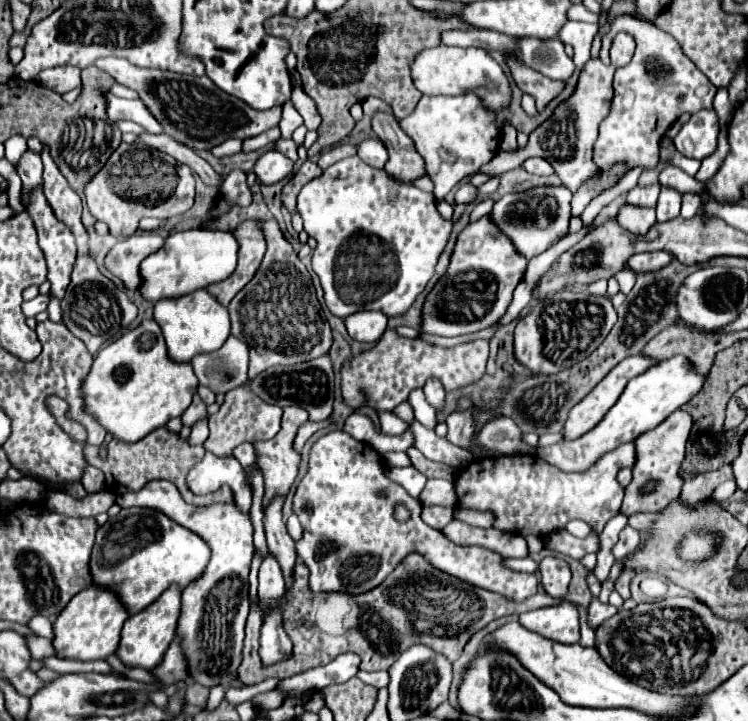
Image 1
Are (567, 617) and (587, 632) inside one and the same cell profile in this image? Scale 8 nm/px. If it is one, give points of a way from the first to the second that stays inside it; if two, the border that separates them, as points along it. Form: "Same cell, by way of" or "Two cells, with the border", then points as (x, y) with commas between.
Two cells, with the border (571, 602), (572, 606), (576, 608), (576, 610), (579, 612), (579, 623), (581, 630), (581, 638), (579, 643)

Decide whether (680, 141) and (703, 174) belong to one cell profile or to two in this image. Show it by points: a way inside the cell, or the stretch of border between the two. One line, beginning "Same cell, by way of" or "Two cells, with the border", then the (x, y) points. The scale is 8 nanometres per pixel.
Two cells, with the border (701, 161), (704, 158), (706, 158), (706, 156), (710, 156), (710, 154), (712, 154), (712, 152), (716, 150), (719, 128)

